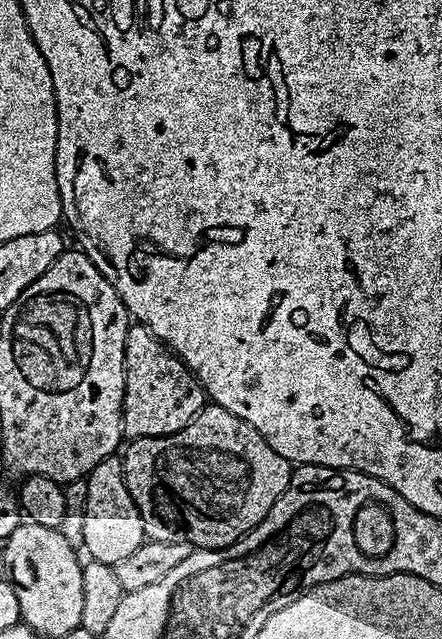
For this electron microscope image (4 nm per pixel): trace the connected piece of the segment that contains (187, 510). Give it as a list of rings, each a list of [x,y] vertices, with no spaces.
[[[213,403],[182,430],[169,436],[138,438],[127,446],[122,452],[124,477],[130,498],[138,506],[145,537],[158,542],[184,542],[196,550],[225,548],[243,538],[251,528],[257,528],[262,518],[270,514],[270,506],[282,498],[294,471],[289,460],[282,458],[254,426]]]

